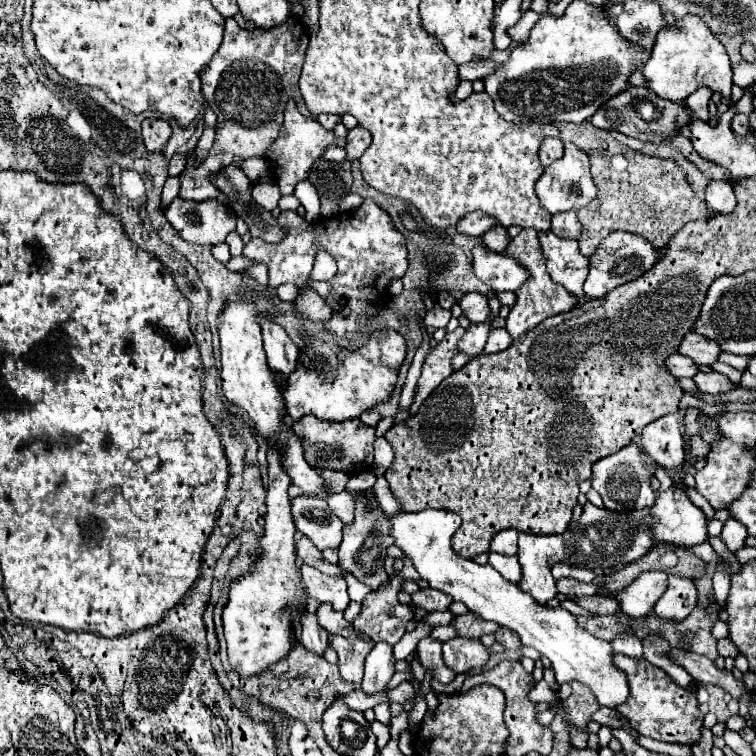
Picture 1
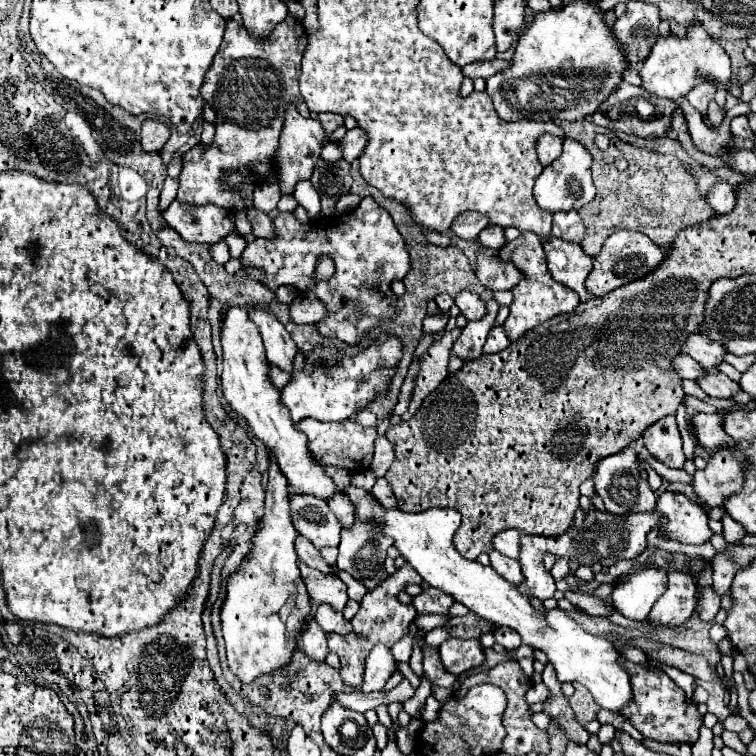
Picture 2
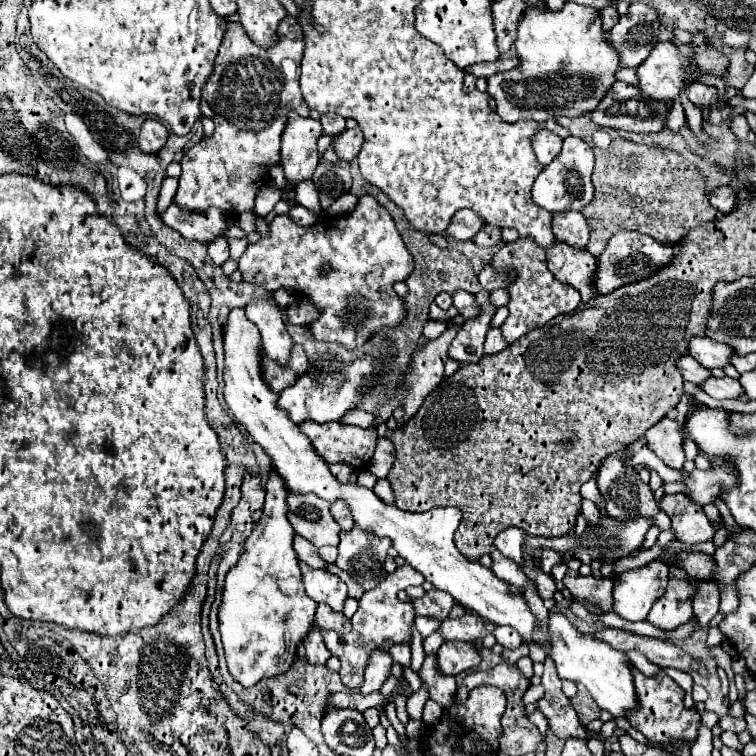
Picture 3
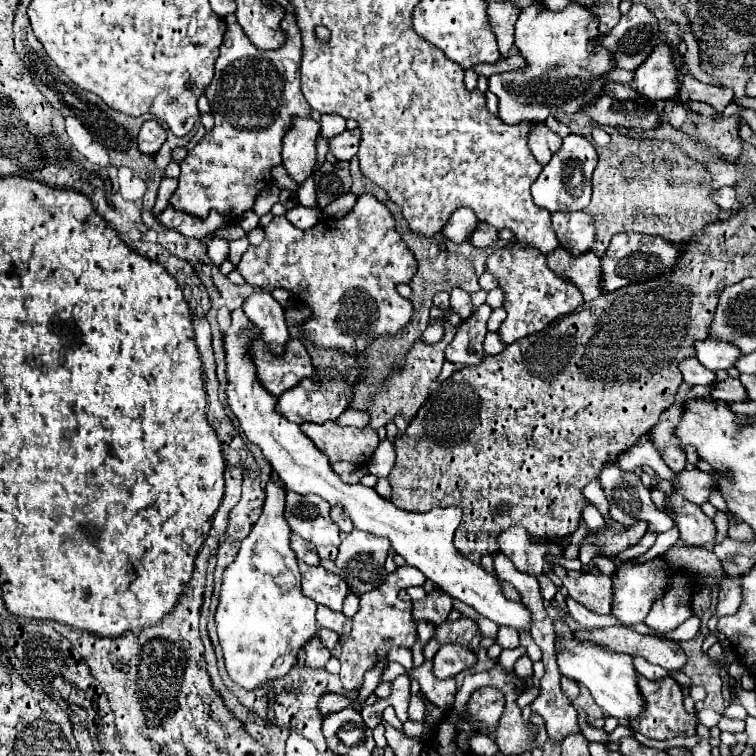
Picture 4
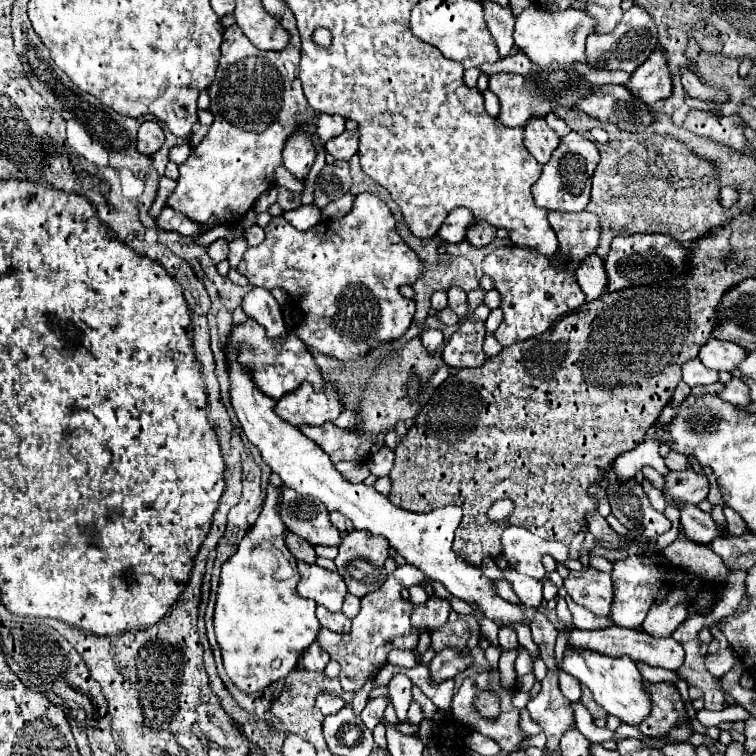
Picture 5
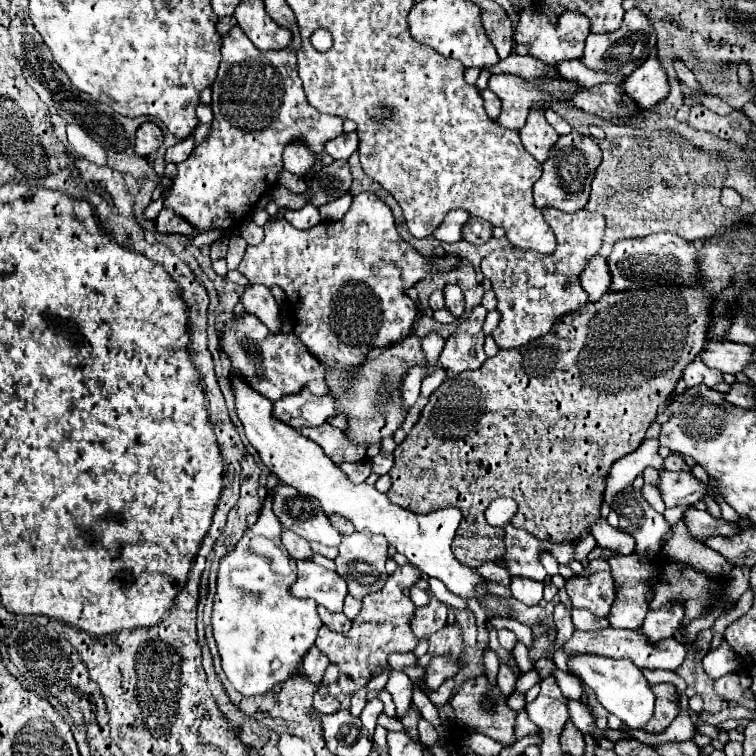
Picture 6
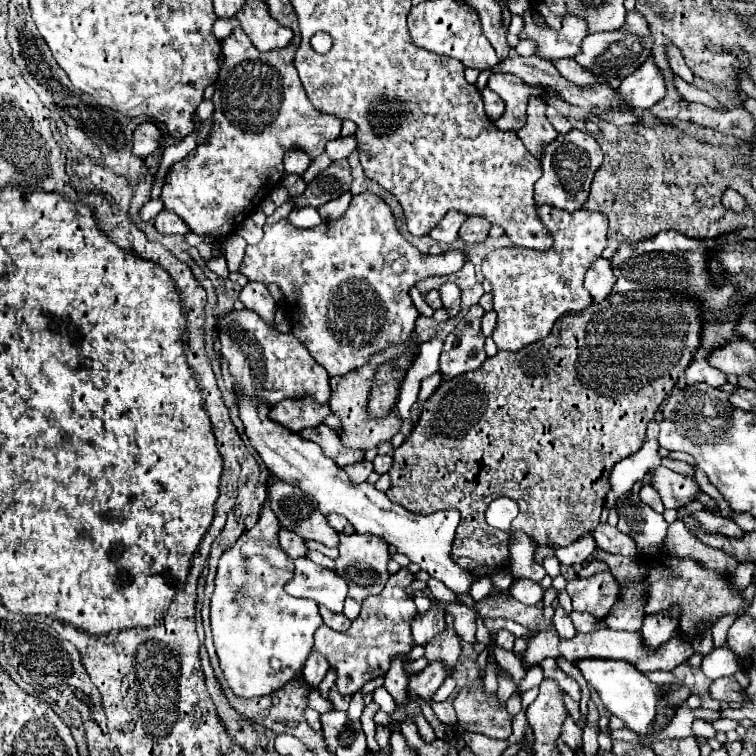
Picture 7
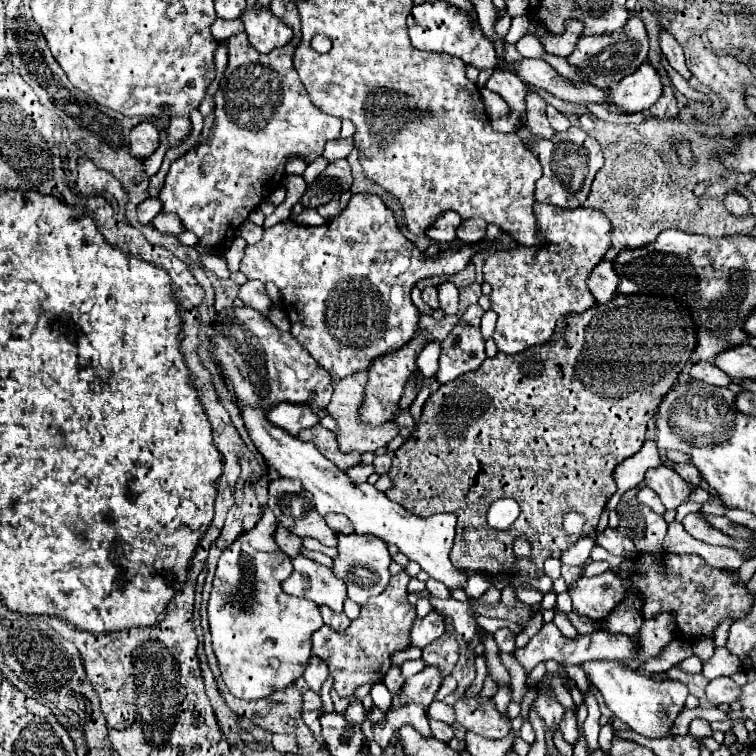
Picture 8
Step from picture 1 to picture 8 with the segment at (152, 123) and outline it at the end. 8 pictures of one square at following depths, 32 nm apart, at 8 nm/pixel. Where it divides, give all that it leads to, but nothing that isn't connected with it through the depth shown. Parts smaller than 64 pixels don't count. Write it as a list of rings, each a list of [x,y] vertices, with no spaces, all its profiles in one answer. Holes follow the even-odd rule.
[[[142,122],[130,132],[130,154],[138,160],[146,160],[158,148],[158,132],[152,122]]]

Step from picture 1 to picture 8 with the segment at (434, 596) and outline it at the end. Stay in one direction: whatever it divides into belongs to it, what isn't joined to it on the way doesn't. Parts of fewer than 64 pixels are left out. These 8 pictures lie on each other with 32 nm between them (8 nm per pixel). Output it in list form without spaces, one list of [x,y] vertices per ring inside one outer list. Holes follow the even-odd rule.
[[[430,612],[426,618],[416,618],[410,632],[410,646],[424,648],[444,634],[444,618],[438,612]]]

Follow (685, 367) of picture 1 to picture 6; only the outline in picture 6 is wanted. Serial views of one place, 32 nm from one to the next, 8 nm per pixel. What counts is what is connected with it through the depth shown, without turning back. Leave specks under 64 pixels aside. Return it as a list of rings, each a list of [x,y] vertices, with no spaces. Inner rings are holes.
[[[696,358],[684,368],[684,382],[688,388],[696,386],[696,384],[706,384],[712,388],[724,380],[722,380],[720,372],[716,372],[714,368],[708,368],[700,358]]]

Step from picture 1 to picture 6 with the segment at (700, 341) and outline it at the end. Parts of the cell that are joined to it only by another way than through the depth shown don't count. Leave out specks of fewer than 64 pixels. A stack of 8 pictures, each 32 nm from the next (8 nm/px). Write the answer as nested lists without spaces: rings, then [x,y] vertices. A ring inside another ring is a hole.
[[[730,340],[726,342],[708,342],[702,350],[702,360],[706,366],[716,368],[726,374],[738,374],[744,372],[744,368],[754,358],[754,348],[746,344],[734,344]]]

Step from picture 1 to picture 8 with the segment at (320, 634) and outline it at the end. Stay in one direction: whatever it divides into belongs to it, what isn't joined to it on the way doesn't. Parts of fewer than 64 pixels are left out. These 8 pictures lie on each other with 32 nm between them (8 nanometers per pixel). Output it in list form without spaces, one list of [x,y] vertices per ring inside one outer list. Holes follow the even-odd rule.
[[[312,656],[306,672],[304,672],[304,680],[308,682],[308,688],[316,694],[320,694],[322,690],[322,684],[326,682],[328,678],[328,666],[324,664],[324,660],[320,660],[318,656]]]

